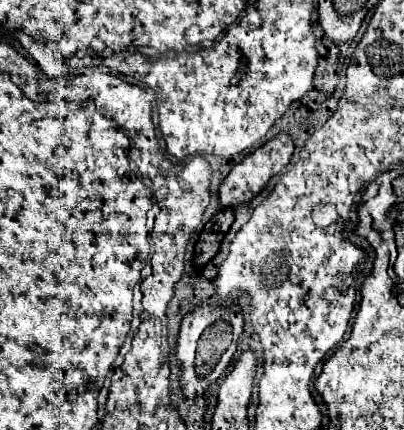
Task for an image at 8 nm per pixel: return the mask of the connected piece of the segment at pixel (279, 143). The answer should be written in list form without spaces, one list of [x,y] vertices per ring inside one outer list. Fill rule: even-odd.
[[[279,134],[273,140],[265,142],[261,148],[257,148],[253,154],[249,154],[245,160],[241,160],[237,166],[233,166],[233,170],[229,172],[229,176],[225,178],[225,182],[219,188],[221,206],[241,204],[241,202],[249,202],[251,198],[255,198],[255,194],[263,190],[263,186],[269,182],[269,178],[279,174],[289,164],[289,160],[293,156],[293,150],[295,150],[295,144],[293,144],[291,136],[289,134]]]

